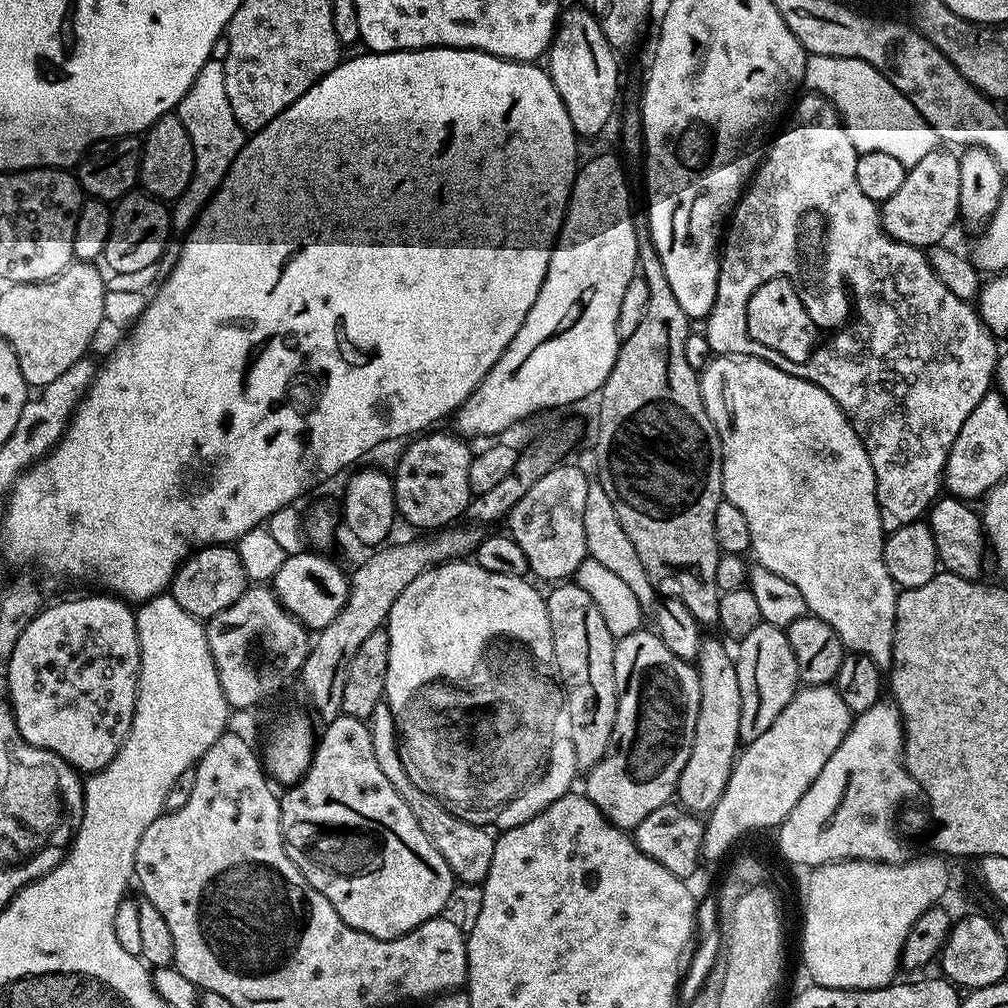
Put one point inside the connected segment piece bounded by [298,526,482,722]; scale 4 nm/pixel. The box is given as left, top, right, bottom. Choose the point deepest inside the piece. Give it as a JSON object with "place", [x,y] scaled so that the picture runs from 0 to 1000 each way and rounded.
{"place":[370,584]}

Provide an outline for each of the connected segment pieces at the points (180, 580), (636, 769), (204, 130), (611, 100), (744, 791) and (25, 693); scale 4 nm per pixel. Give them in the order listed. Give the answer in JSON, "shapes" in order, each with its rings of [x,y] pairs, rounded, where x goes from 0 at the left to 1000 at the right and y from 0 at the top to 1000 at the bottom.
{"shapes":[[[[208,540],[195,544],[190,551],[180,560],[169,580],[169,590],[185,609],[194,612],[199,617],[205,617],[211,611],[220,609],[248,582],[246,566],[240,562],[240,554],[233,543],[225,540]]],[[[636,625],[629,629],[621,629],[611,635],[609,677],[611,678],[609,724],[605,728],[605,736],[603,737],[601,748],[597,748],[597,752],[588,762],[582,763],[581,770],[583,770],[583,775],[577,779],[577,782],[585,792],[585,796],[589,796],[589,800],[593,800],[593,804],[597,804],[597,808],[605,816],[610,817],[613,821],[629,823],[633,819],[633,815],[637,815],[637,812],[641,812],[641,808],[646,808],[649,804],[653,804],[653,800],[664,797],[668,793],[671,777],[677,768],[677,760],[681,760],[681,752],[685,752],[685,740],[688,740],[688,720],[692,716],[694,669],[684,656],[673,653],[673,649],[669,649],[669,645],[665,645],[665,641],[661,641],[661,637],[657,637],[657,633],[650,626],[644,625],[642,627],[642,625]]],[[[211,58],[201,63],[188,89],[178,102],[175,114],[188,133],[189,144],[192,145],[190,180],[178,197],[172,199],[169,208],[171,227],[181,232],[189,227],[200,207],[218,187],[244,138],[244,132],[236,125],[224,94],[223,67],[219,59]]],[[[561,7],[556,13],[552,32],[548,36],[548,44],[542,53],[542,70],[550,81],[550,89],[554,89],[554,97],[558,97],[558,105],[565,117],[565,125],[569,125],[572,136],[595,135],[599,126],[612,114],[611,98],[615,95],[615,67],[611,64],[612,53],[605,46],[599,33],[599,25],[591,20],[579,8]]],[[[803,679],[790,686],[780,704],[768,712],[768,720],[741,735],[731,749],[720,784],[698,818],[697,852],[710,853],[720,848],[726,836],[741,825],[773,819],[792,800],[792,792],[804,784],[808,772],[815,768],[815,760],[839,732],[846,713],[847,707],[825,679]]],[[[102,589],[103,591],[79,591],[76,595],[60,595],[57,599],[41,602],[40,606],[28,616],[28,620],[22,625],[18,637],[14,637],[14,645],[6,652],[8,659],[8,691],[7,697],[12,703],[18,724],[30,740],[38,740],[42,744],[50,744],[58,748],[80,768],[100,766],[103,761],[117,748],[125,728],[129,728],[129,720],[135,703],[135,686],[137,685],[137,673],[139,672],[139,638],[137,637],[137,621],[135,620],[135,608],[130,598],[124,597],[114,589]]]]}

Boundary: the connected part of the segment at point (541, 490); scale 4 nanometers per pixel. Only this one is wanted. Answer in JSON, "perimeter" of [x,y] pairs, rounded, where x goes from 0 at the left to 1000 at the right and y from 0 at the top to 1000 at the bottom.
{"perimeter":[[[556,458],[541,472],[534,474],[534,478],[530,478],[530,482],[526,482],[522,490],[518,490],[518,498],[514,498],[514,502],[504,508],[503,527],[510,538],[518,542],[524,566],[533,576],[563,576],[570,572],[573,562],[584,555],[578,522],[581,488],[582,471],[570,459]]]}

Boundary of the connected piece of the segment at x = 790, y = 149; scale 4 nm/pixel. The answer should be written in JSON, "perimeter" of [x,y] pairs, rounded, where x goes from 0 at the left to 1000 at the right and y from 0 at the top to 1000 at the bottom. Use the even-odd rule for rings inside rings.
{"perimeter":[[[809,93],[801,94],[798,96],[795,94],[789,100],[788,110],[785,112],[787,123],[763,145],[759,155],[757,152],[740,189],[725,207],[724,221],[720,226],[720,241],[717,243],[714,255],[712,292],[708,296],[708,304],[704,308],[704,312],[700,314],[700,322],[702,321],[700,332],[707,350],[747,353],[753,357],[759,357],[772,363],[772,367],[780,367],[780,371],[788,371],[792,375],[815,383],[815,387],[819,387],[819,391],[823,391],[823,395],[827,395],[827,399],[831,399],[831,403],[853,433],[853,438],[859,442],[859,450],[863,450],[863,462],[867,462],[869,471],[869,497],[873,503],[873,517],[878,529],[882,529],[914,515],[925,503],[930,493],[934,491],[937,463],[940,457],[942,446],[946,442],[946,435],[950,435],[950,427],[954,427],[954,419],[958,419],[958,415],[962,415],[966,403],[970,403],[970,399],[974,399],[974,395],[985,384],[990,356],[990,348],[988,349],[990,337],[972,318],[971,309],[961,299],[942,292],[942,288],[938,288],[938,284],[935,284],[935,276],[931,276],[931,272],[927,272],[925,261],[921,259],[920,253],[914,247],[891,240],[877,231],[877,226],[873,222],[873,208],[870,199],[859,196],[859,192],[855,192],[855,188],[851,185],[851,173],[849,172],[851,152],[844,133],[841,132],[841,128],[837,126],[833,118],[833,112],[819,96]],[[768,278],[776,278],[784,284],[790,284],[794,288],[794,300],[798,300],[802,304],[802,317],[806,321],[808,331],[806,331],[804,343],[800,343],[804,347],[798,348],[798,354],[795,357],[770,353],[766,347],[762,347],[758,341],[754,341],[746,333],[746,329],[738,331],[738,313],[742,313],[742,304],[748,298],[748,296],[740,296],[740,294],[746,290],[746,286],[750,286],[750,282],[768,280]]]}

